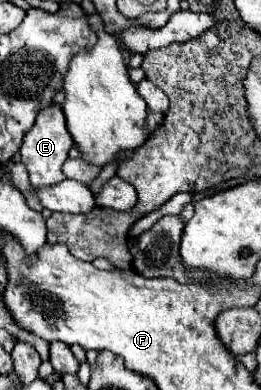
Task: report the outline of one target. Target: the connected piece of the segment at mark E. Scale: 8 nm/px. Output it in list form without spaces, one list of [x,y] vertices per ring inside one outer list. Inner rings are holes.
[[[50,104],[46,108],[42,108],[36,116],[36,122],[34,122],[32,130],[24,134],[24,142],[20,146],[22,164],[30,172],[30,184],[40,188],[40,186],[52,186],[52,184],[62,182],[64,180],[62,164],[66,162],[72,146],[74,146],[74,142],[72,142],[72,136],[68,132],[68,128],[66,128],[62,108],[58,104]]]

